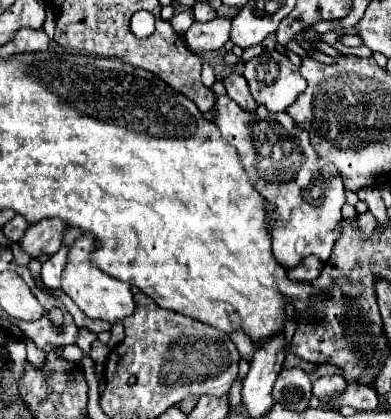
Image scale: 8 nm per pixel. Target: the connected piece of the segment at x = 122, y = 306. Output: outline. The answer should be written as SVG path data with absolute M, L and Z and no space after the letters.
M83 237L75 239L75 243L69 247L69 253L67 253L67 263L61 275L61 289L77 303L77 307L89 319L105 319L109 323L121 321L123 317L131 315L135 309L131 285L119 279L113 279L111 275L105 275L103 271L91 267L89 253L91 253L91 239L83 239Z

